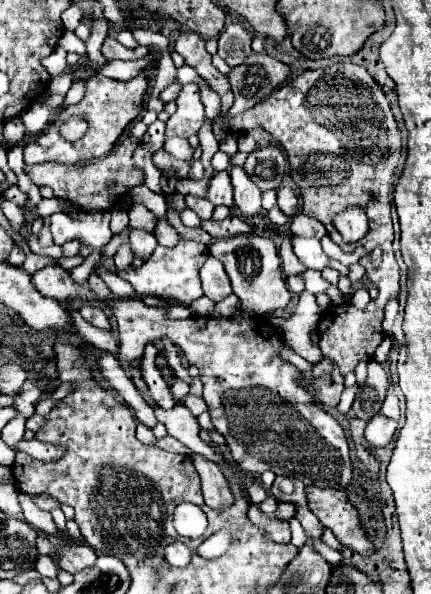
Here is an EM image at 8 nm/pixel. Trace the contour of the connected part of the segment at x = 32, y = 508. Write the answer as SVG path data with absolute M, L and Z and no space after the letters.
M20 493L20 505L22 505L22 511L24 511L24 519L38 531L46 531L50 535L60 535L52 517L48 513L40 513L40 509L36 509L36 505L32 505L32 501L28 501L30 495L24 495Z

